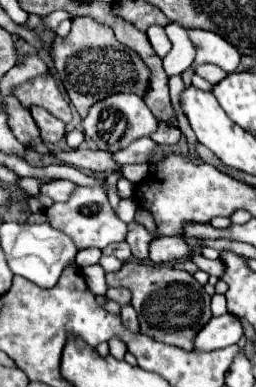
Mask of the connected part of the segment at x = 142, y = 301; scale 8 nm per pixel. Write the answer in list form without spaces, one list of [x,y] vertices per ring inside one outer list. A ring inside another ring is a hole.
[[[124,262],[120,272],[106,274],[106,284],[128,288],[132,292],[132,306],[138,312],[142,334],[182,350],[192,350],[194,334],[212,318],[210,296],[206,294],[204,286],[198,284],[186,270],[142,262]]]

